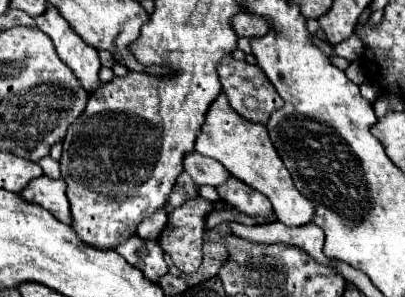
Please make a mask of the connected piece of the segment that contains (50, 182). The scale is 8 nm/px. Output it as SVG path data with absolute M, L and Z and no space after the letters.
M46 175L36 177L26 185L26 189L20 195L30 203L38 203L44 209L48 209L62 223L72 223L64 179L50 179Z

